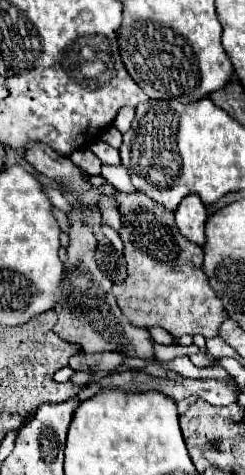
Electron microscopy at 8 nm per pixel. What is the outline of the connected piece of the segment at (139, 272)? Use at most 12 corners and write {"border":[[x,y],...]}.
{"border":[[117,190],[125,318],[173,338],[227,314],[203,248],[141,190]]}

